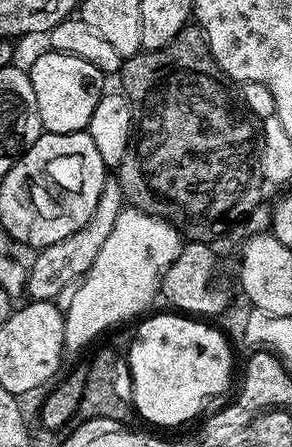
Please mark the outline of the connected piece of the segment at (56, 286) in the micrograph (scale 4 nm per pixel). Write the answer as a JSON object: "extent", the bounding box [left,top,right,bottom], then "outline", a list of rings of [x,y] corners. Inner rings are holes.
{"extent":[25,178,127,301],"outline":[[[117,178],[106,179],[103,194],[99,194],[99,206],[95,206],[95,214],[91,214],[91,222],[71,234],[71,238],[63,238],[63,242],[55,242],[34,255],[37,257],[34,258],[33,265],[30,263],[27,268],[25,296],[29,300],[56,301],[58,296],[72,289],[91,270],[99,250],[103,250],[103,242],[107,242],[107,237],[115,227],[115,218],[119,218],[121,209],[126,204],[127,192],[122,181]]]}

